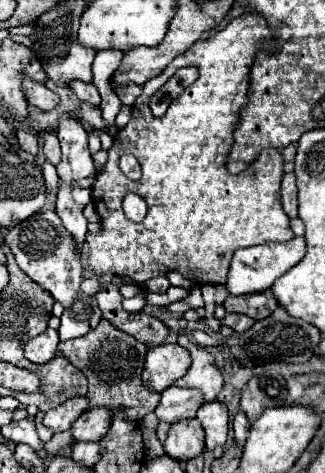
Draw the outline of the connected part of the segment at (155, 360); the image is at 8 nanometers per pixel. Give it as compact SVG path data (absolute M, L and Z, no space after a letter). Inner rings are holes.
M161 343L149 349L141 381L147 389L157 393L173 385L175 379L183 377L191 365L191 355L179 343Z

